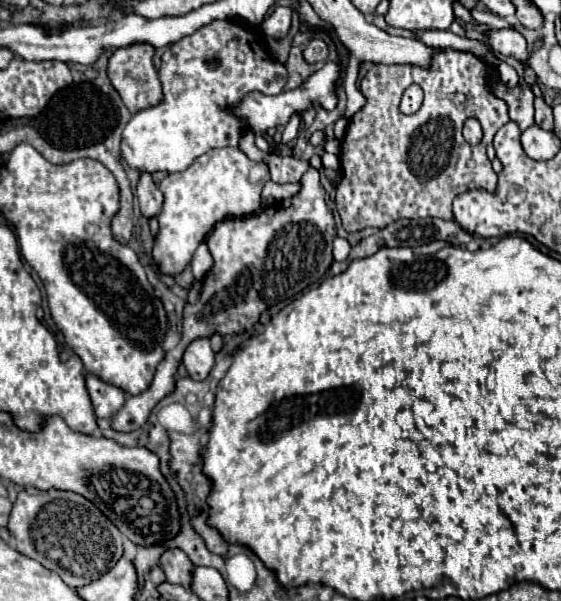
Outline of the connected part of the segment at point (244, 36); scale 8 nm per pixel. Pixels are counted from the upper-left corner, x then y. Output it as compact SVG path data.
M218 20L174 42L162 56L158 78L162 82L164 100L158 106L134 114L134 118L128 122L122 134L122 156L138 172L180 172L186 170L194 162L194 158L206 154L212 148L238 146L238 140L242 134L246 134L248 126L230 110L230 106L238 106L238 102L242 102L242 98L248 92L280 94L286 86L288 74L286 68L268 54L264 34L254 32L252 28L246 28L232 20Z

